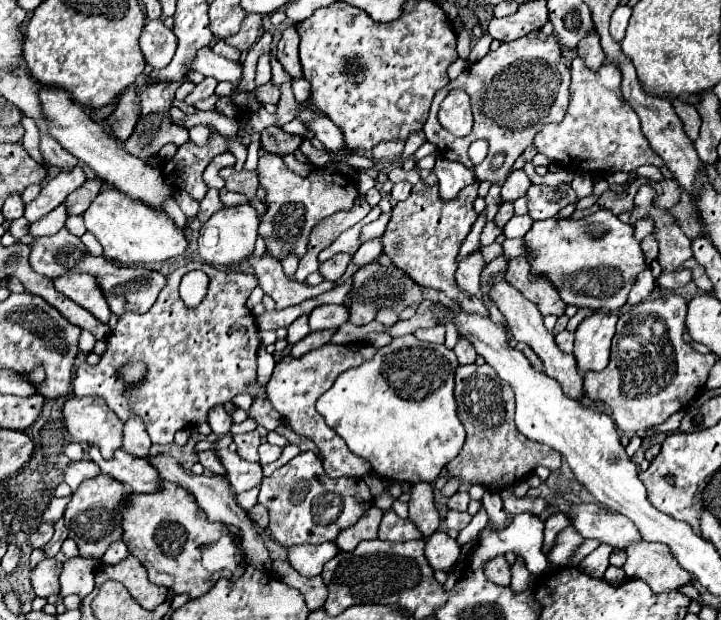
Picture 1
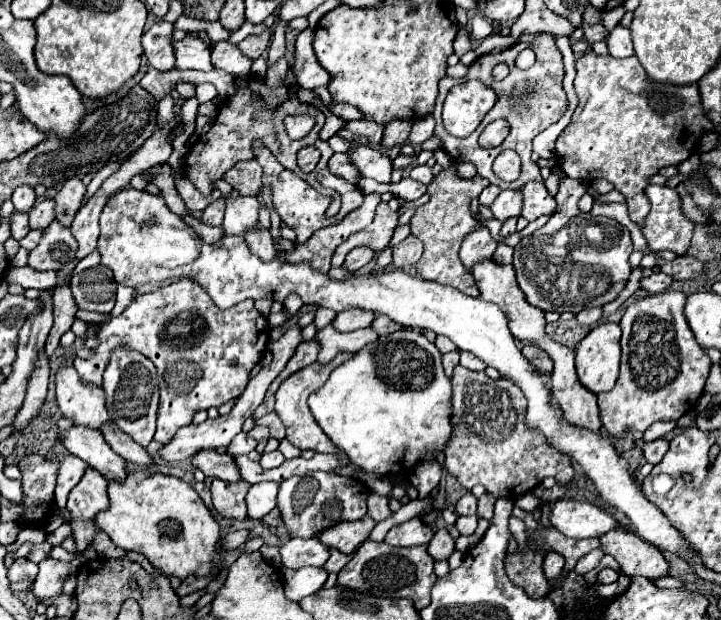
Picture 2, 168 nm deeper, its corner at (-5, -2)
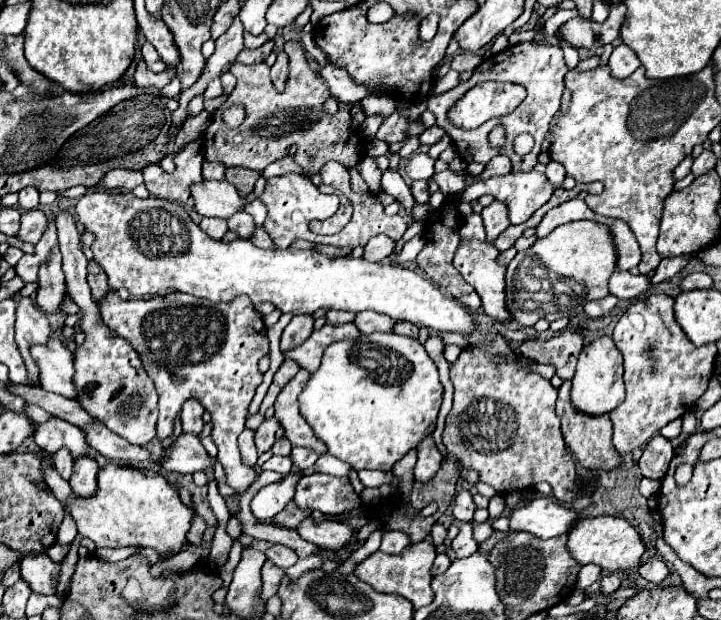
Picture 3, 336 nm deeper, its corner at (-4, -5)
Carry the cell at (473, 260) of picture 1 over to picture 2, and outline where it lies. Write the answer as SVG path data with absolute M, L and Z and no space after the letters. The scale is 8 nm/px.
M483 227L465 237L459 257L461 257L463 265L467 267L467 271L471 271L473 263L479 263L481 259L489 259L493 255L495 247L497 247L497 241L493 241L493 237L489 235L489 229Z

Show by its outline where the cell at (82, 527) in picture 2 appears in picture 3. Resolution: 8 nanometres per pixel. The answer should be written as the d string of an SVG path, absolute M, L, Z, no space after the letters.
M88 456L88 458L78 458L74 460L74 468L72 468L72 476L68 480L68 484L72 486L72 492L76 496L88 498L96 492L96 474L98 474L98 462L96 458Z

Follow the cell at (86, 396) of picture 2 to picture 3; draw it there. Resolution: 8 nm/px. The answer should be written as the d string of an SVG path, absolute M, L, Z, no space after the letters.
M50 338L44 346L32 346L32 358L40 368L40 386L48 392L76 398L76 388L72 384L74 364L72 352L56 338Z

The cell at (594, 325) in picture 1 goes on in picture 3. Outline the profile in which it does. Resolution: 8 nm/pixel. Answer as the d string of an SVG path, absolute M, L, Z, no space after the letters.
M602 336L592 344L584 346L578 356L576 374L572 378L570 400L574 410L584 412L588 416L602 416L612 412L616 406L624 402L624 380L622 380L622 354L614 346L610 336Z

